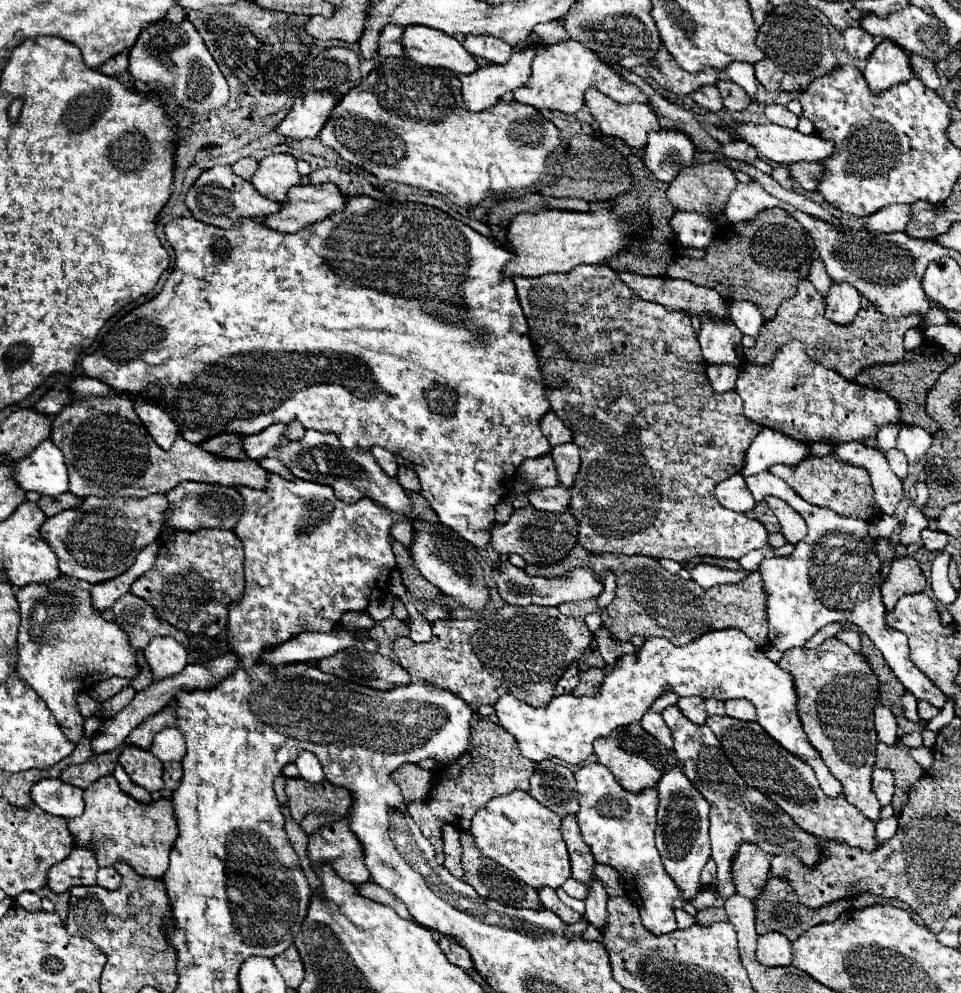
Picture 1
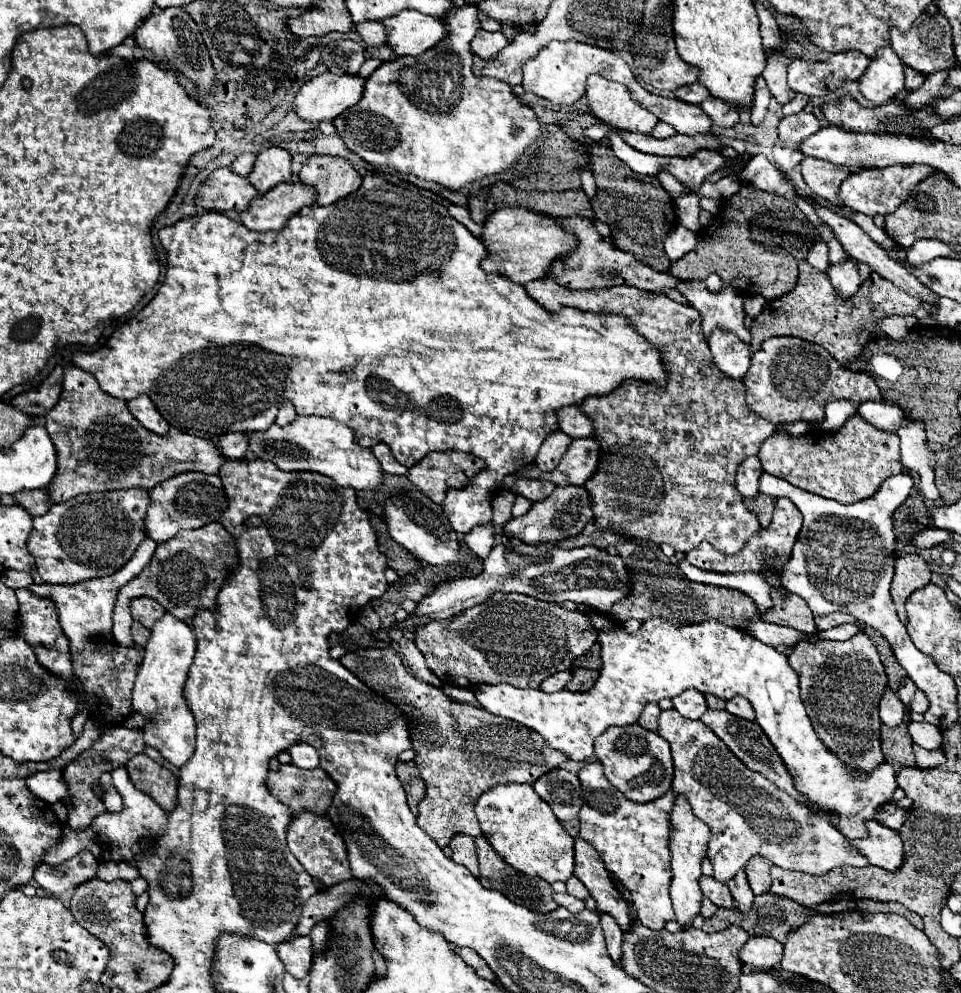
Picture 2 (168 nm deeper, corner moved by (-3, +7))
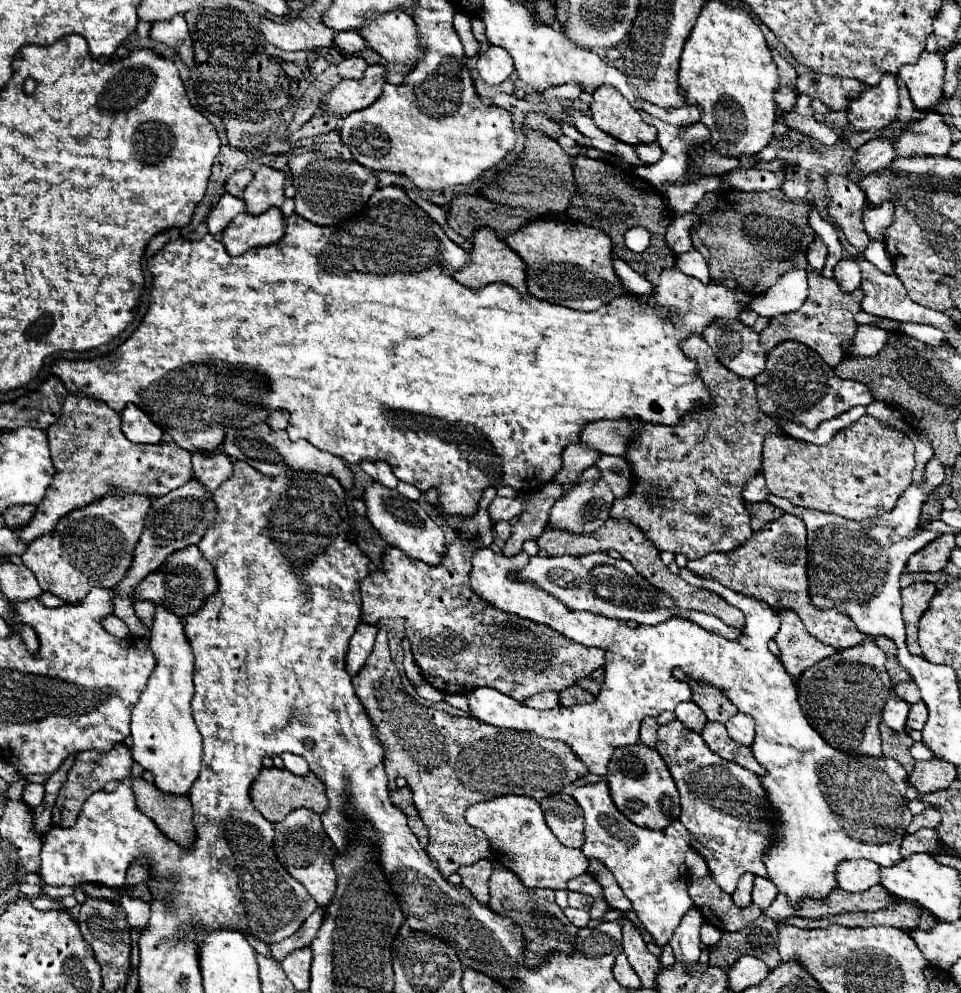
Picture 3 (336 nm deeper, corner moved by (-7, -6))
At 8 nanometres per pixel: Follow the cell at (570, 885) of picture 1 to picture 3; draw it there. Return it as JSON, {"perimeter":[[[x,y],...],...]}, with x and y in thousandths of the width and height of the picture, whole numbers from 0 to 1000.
{"perimeter":[[[592,898],[592,912],[594,914],[605,914],[605,916],[613,916],[617,910],[617,904],[611,900],[602,900],[602,898]]]}

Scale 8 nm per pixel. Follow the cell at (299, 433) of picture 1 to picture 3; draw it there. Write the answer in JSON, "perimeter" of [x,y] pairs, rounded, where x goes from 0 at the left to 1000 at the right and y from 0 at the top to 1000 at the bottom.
{"perimeter":[[[286,413],[286,415],[278,421],[278,427],[280,427],[284,433],[297,433],[299,427],[301,427],[301,415],[299,415],[299,413]]]}

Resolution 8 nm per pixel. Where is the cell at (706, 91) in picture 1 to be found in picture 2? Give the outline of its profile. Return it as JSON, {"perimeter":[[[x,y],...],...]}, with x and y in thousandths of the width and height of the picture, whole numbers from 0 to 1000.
{"perimeter":[[[719,84],[719,86],[713,86],[713,88],[704,90],[702,98],[709,100],[709,102],[713,102],[713,104],[727,106],[732,100],[738,100],[738,92],[734,88],[729,88],[727,84]]]}

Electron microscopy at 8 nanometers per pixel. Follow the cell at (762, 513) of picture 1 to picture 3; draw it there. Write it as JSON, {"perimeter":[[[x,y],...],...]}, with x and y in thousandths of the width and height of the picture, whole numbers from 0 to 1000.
{"perimeter":[[[788,506],[788,508],[777,508],[775,510],[779,520],[781,520],[781,532],[784,536],[790,536],[796,528],[809,524],[811,520],[815,520],[815,514],[813,512],[806,512],[804,508],[800,506]]]}

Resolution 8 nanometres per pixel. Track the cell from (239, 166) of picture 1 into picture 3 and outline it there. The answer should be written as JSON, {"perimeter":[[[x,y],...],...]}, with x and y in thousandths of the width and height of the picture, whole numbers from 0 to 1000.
{"perimeter":[[[253,169],[253,171],[245,173],[240,179],[236,179],[234,189],[236,189],[238,195],[242,195],[242,197],[251,197],[253,191],[255,191],[255,187],[261,183],[261,179],[263,179],[263,173],[257,171],[257,169]]]}

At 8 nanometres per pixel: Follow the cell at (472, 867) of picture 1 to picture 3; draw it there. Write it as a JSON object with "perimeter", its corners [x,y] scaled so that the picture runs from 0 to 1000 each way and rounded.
{"perimeter":[[[513,868],[513,880],[509,884],[509,900],[511,900],[509,914],[519,920],[530,922],[536,931],[540,931],[544,935],[544,941],[548,945],[548,955],[553,957],[550,969],[546,969],[548,973],[559,971],[559,967],[563,967],[569,959],[575,959],[575,957],[584,957],[590,961],[596,959],[598,941],[602,935],[596,933],[588,924],[586,916],[578,908],[575,896],[553,896],[553,894],[544,892],[542,886],[532,876],[521,872],[519,868]]]}

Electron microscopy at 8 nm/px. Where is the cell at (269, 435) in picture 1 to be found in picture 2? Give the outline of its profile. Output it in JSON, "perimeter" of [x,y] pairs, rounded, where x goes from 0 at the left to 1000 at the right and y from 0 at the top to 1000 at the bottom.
{"perimeter":[[[234,436],[228,440],[228,444],[224,446],[224,450],[228,452],[228,456],[234,462],[253,462],[255,454],[257,454],[257,446],[255,446],[255,436]]]}

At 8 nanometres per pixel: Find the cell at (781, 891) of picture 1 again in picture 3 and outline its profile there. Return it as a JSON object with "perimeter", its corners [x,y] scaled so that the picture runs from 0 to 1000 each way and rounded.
{"perimeter":[[[792,920],[781,933],[773,935],[773,937],[767,937],[767,939],[752,939],[750,947],[746,951],[742,951],[738,955],[738,969],[740,973],[754,973],[754,975],[761,975],[763,969],[773,963],[773,961],[779,961],[779,963],[786,963],[786,965],[792,965],[802,977],[813,971],[813,965],[809,961],[809,928],[802,926],[800,922]]]}

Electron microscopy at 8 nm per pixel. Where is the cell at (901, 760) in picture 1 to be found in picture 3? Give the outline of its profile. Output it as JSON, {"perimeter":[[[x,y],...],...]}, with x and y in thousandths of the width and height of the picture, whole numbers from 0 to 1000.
{"perimeter":[[[917,727],[915,733],[917,733],[917,743],[919,743],[919,761],[933,765],[944,777],[950,777],[952,765],[946,759],[950,751],[950,743],[942,735],[929,737],[921,727]]]}

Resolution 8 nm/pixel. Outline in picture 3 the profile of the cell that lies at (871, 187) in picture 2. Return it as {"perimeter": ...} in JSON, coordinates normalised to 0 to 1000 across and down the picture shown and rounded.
{"perimeter":[[[917,203],[913,207],[902,205],[900,216],[898,216],[898,226],[900,234],[904,236],[906,242],[919,242],[921,232],[929,224],[929,205],[927,203]]]}

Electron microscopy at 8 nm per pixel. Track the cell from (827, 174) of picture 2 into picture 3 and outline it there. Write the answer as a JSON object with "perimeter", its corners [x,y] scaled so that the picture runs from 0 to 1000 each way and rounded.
{"perimeter":[[[863,175],[858,181],[863,218],[877,232],[881,242],[898,256],[904,248],[904,238],[900,236],[896,224],[896,213],[902,205],[900,193],[888,181],[883,181],[883,177]]]}

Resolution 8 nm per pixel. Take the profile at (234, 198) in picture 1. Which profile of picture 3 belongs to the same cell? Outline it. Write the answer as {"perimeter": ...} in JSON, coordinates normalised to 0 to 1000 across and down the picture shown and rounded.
{"perimeter":[[[234,193],[228,203],[224,205],[224,209],[217,213],[215,218],[215,230],[220,236],[228,236],[236,230],[236,226],[251,213],[255,213],[257,207],[255,207],[255,201],[247,199],[247,197],[240,197],[238,193]]]}

